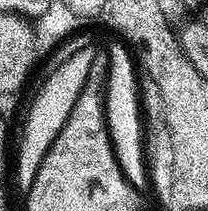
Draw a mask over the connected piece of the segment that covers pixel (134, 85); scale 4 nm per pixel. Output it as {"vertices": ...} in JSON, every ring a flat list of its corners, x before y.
{"vertices":[[116,40,106,50,108,56,108,85,106,87,106,113,108,132,112,135,112,149,124,169,128,183,137,191,147,191,150,186,150,171,146,165,146,138,142,133,142,98,138,93,138,71,134,59,123,41]]}

